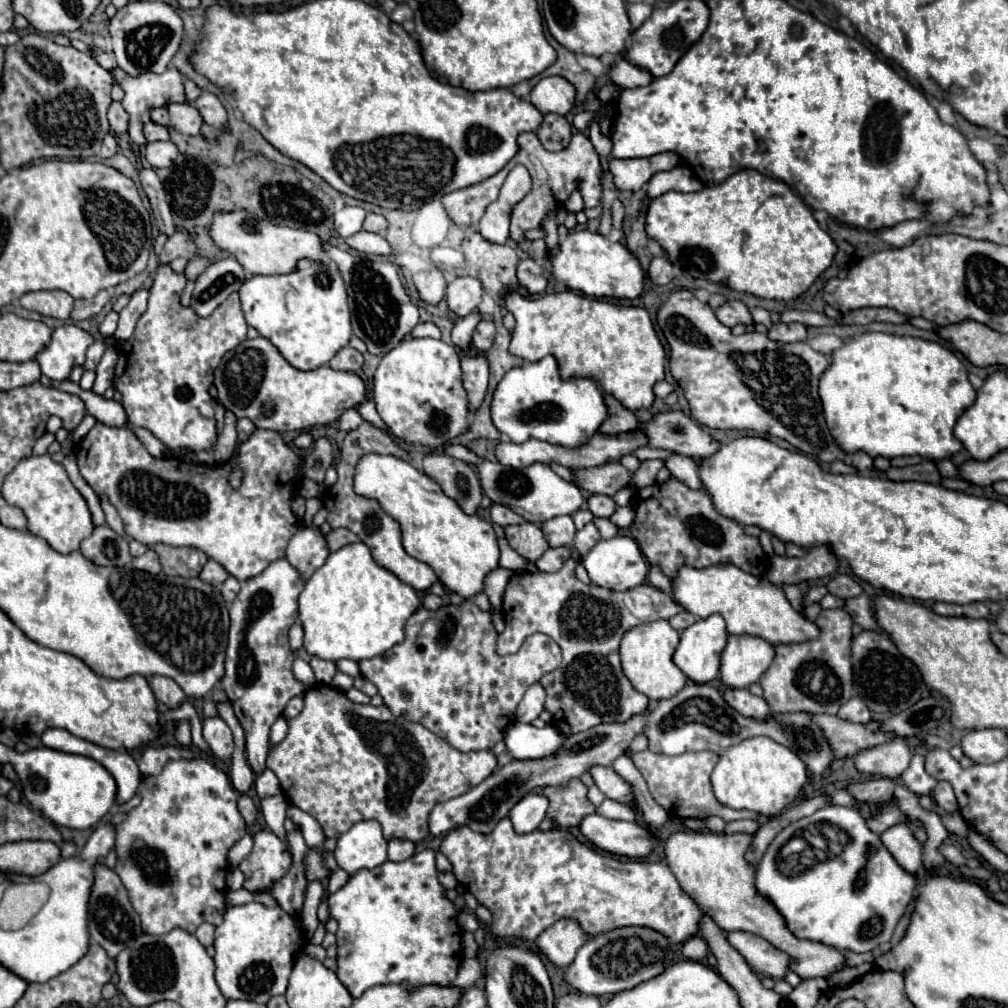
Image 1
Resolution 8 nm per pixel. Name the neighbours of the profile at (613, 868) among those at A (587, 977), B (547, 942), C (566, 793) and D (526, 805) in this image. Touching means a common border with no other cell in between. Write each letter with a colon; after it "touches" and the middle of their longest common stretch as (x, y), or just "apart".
A: touches (637, 926)
B: touches (565, 918)
C: touches (562, 827)
D: touches (516, 830)

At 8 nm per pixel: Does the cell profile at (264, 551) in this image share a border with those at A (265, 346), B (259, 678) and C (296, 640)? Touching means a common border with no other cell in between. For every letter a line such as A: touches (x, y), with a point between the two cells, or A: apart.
A: touches (269, 429)
B: touches (263, 570)
C: apart

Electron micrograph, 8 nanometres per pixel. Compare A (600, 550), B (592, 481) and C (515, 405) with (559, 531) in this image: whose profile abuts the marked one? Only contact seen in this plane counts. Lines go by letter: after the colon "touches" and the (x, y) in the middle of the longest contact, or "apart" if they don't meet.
A: apart
B: apart
C: apart

